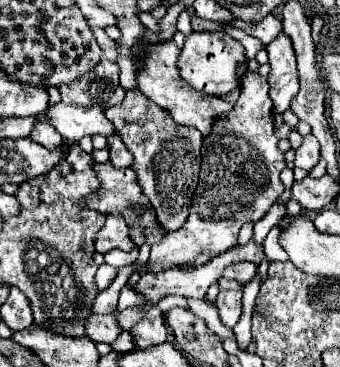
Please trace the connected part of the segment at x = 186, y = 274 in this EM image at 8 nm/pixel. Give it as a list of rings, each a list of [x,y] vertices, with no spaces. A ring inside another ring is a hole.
[[[253,240],[247,244],[247,246],[233,246],[229,248],[229,252],[223,252],[221,256],[215,256],[209,264],[201,266],[201,268],[167,268],[165,272],[157,272],[157,274],[143,274],[141,280],[137,284],[131,286],[131,290],[135,290],[137,294],[145,296],[147,304],[143,306],[145,312],[149,312],[149,308],[153,304],[157,304],[163,296],[169,296],[169,294],[177,294],[177,296],[185,296],[185,298],[205,298],[207,294],[207,288],[211,286],[211,282],[219,280],[221,274],[223,274],[223,268],[233,264],[233,262],[239,262],[239,260],[247,260],[247,262],[255,262],[259,264],[261,260],[265,258],[263,254],[263,248],[259,248]]]

